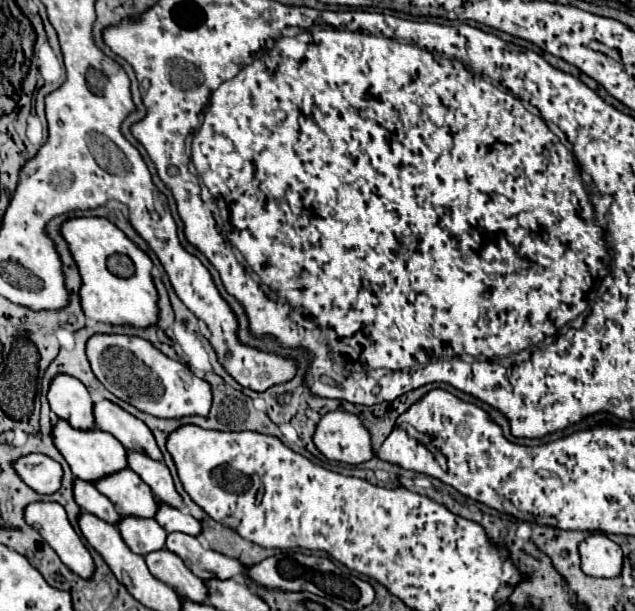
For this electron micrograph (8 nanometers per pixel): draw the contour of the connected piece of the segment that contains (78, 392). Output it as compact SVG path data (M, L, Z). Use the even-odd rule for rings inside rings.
M55 377L49 387L49 403L51 411L71 427L81 431L95 429L93 399L85 385L81 385L75 377Z

